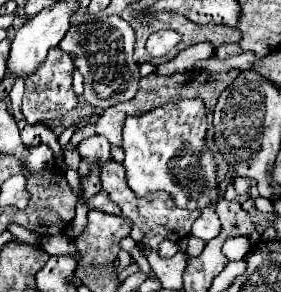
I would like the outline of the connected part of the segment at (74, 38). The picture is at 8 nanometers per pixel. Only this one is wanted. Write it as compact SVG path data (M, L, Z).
M111 18L103 22L89 22L81 26L71 26L69 34L59 44L61 50L73 56L77 70L85 76L83 98L99 110L107 110L113 104L129 102L139 90L139 64L133 60L135 30L129 22L121 18Z

